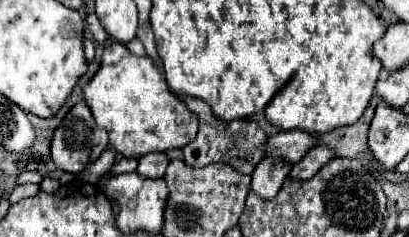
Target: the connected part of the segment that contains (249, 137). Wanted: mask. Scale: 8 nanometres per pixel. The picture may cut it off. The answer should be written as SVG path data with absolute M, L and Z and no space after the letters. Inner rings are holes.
M182 97L182 101L200 119L200 129L198 129L196 139L182 149L184 163L188 163L190 167L204 167L210 163L230 163L230 167L234 167L236 171L240 171L244 175L252 175L256 165L264 159L264 139L268 139L268 135L258 127L258 123L248 121L248 119L238 119L228 125L226 121L216 119L216 115L208 107L208 103L194 99L194 97Z

